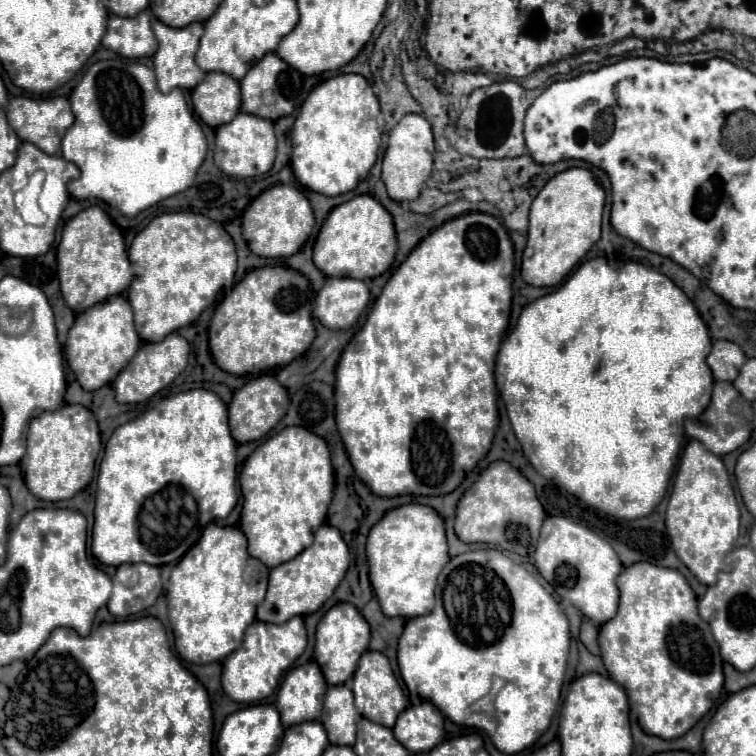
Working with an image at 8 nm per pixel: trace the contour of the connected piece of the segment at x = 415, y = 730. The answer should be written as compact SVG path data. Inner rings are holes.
M421 702L399 714L393 732L409 752L429 752L443 740L443 722L443 714L431 702Z

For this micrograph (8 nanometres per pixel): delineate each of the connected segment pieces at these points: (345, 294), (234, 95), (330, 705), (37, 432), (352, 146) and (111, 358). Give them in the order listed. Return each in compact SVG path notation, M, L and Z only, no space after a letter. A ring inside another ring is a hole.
M327 278L325 286L317 292L313 316L331 330L345 330L353 326L369 302L369 288L363 280L355 278Z
M207 72L203 82L193 90L191 100L197 116L205 124L217 128L233 120L239 112L239 82L223 72Z
M345 684L329 686L323 700L323 716L321 716L321 722L329 734L329 742L339 746L353 746L357 720L359 712L355 712L351 688Z
M65 404L55 412L41 412L29 424L27 454L21 460L25 484L39 500L59 502L73 498L91 482L99 452L99 426L89 408L81 404Z
M341 74L313 88L301 104L291 130L291 168L297 180L309 190L325 196L353 190L367 178L377 160L381 144L381 132L375 122L377 114L379 100L369 82L359 74Z
M117 294L77 314L75 324L71 326L67 336L65 358L83 390L91 392L99 390L105 384L111 384L113 378L127 366L137 348L139 348L139 334L135 332L133 326L131 304L121 294Z

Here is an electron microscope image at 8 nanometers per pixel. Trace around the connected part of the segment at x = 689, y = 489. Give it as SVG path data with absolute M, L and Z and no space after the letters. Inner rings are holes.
M691 440L683 450L676 472L665 526L675 554L701 584L709 586L717 580L717 574L723 568L723 558L733 550L739 536L740 515L723 460L707 452L699 440Z

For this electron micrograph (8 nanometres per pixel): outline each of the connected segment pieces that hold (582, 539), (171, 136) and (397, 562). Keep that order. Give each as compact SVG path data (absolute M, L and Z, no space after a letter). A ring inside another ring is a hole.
M547 516L535 550L535 566L563 600L569 600L593 622L603 624L615 616L619 602L615 580L623 570L623 564L615 550L587 526L563 516Z
M99 60L87 68L83 80L71 92L69 102L75 114L75 124L63 136L61 154L81 170L81 176L67 184L73 198L99 198L117 208L123 216L131 218L167 196L185 192L193 184L195 174L207 154L205 134L189 112L183 92L179 88L171 90L169 94L159 92L155 72L145 64Z
M405 504L389 510L367 537L367 561L373 592L385 616L415 618L431 612L437 576L447 564L447 540L443 518L425 504Z

